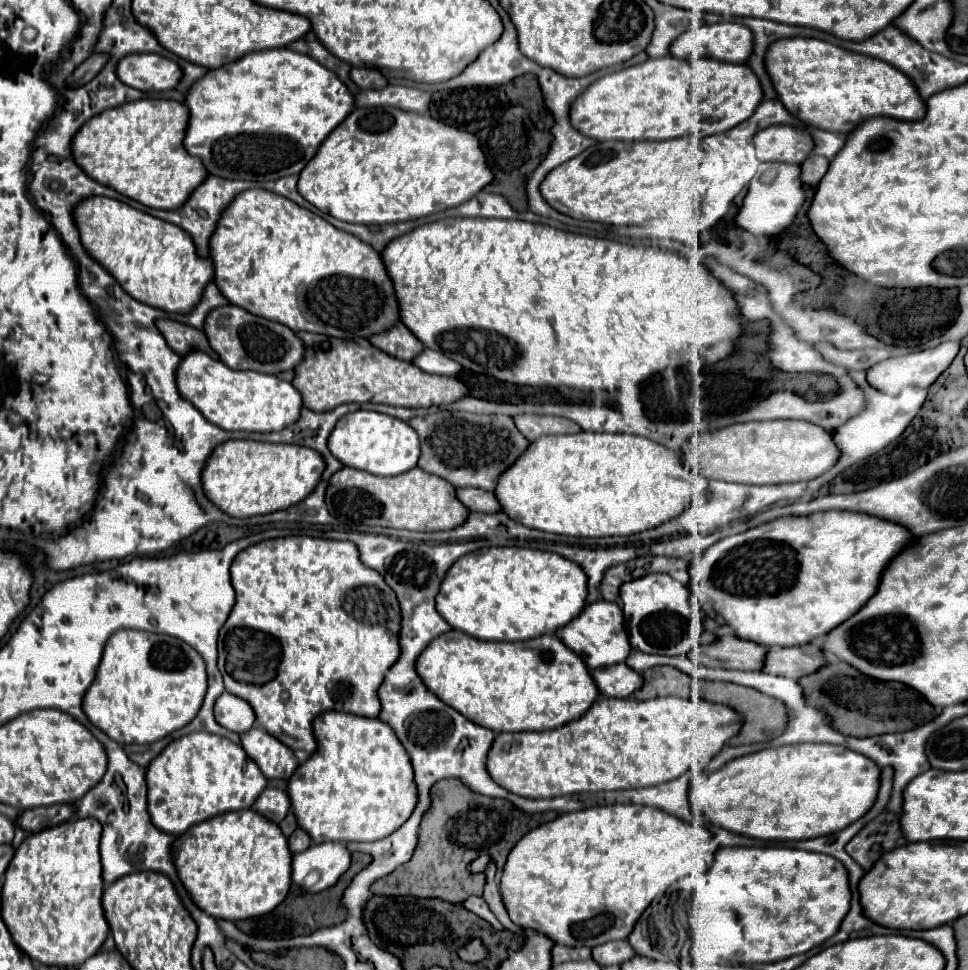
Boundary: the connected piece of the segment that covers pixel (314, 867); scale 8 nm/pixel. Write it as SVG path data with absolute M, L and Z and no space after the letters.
M319 843L293 855L291 881L303 891L319 893L337 883L349 869L351 853L343 843Z

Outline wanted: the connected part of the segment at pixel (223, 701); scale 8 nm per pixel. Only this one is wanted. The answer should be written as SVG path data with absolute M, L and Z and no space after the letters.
M223 693L221 697L217 697L213 711L215 711L215 721L235 733L245 733L255 723L253 709L243 699L231 693Z

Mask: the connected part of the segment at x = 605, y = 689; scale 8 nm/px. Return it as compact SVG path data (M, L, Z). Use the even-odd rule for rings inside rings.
M625 663L595 669L591 671L591 675L599 693L607 697L626 698L643 685L643 677Z

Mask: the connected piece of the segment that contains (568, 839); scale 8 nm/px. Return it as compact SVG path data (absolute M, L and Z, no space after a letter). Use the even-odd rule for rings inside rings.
M627 803L627 805L597 805L597 807L589 807L589 809L581 809L581 811L573 811L573 813L565 813L559 815L557 819L543 823L535 829L531 829L527 835L523 835L519 839L519 843L511 849L507 863L503 867L501 873L501 881L499 881L499 891L501 891L501 899L503 905L511 917L511 921L523 929L533 929L545 937L549 937L551 941L559 943L559 945L569 945L569 947L597 947L603 945L605 941L613 941L613 939L627 939L627 935L631 933L635 921L641 917L641 913L645 911L645 907L661 893L665 891L671 883L675 883L677 879L691 875L691 873L705 873L711 865L713 865L713 853L719 845L713 843L713 835L703 829L703 827L695 827L687 821L681 821L679 817L673 817L661 809L655 807L647 807L647 805L635 805L635 803Z

